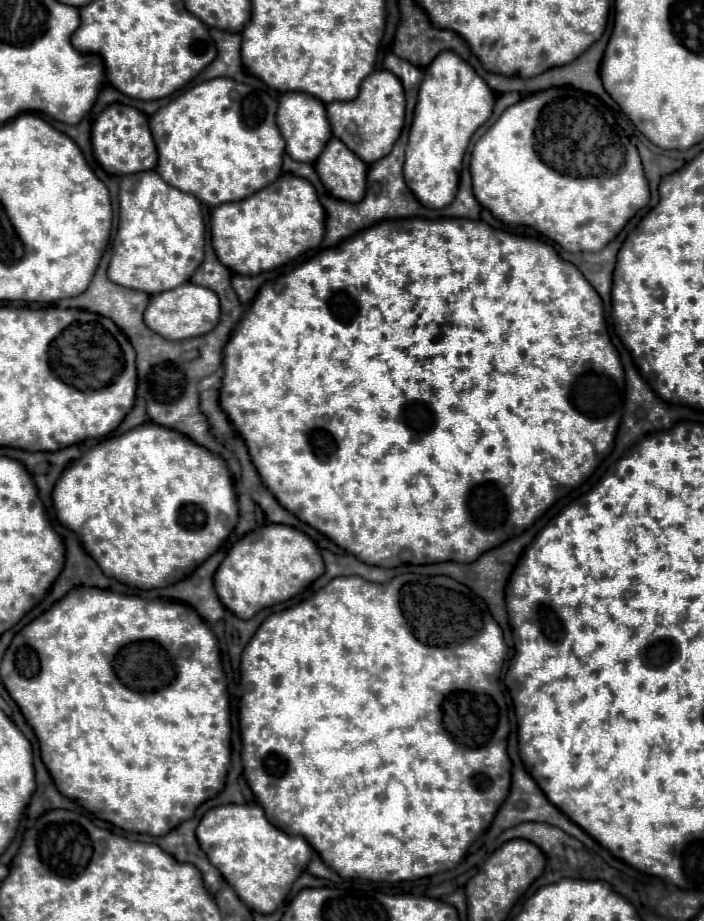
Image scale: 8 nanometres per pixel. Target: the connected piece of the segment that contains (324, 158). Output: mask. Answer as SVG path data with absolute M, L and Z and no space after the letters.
M330 138L316 160L316 172L332 196L346 202L358 202L364 198L368 164L362 162L342 140Z

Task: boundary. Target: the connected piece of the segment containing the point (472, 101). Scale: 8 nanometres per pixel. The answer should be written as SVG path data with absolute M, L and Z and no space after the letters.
M444 50L426 66L404 162L404 180L426 208L444 208L454 200L468 142L490 118L494 102L496 94L492 88L452 50Z

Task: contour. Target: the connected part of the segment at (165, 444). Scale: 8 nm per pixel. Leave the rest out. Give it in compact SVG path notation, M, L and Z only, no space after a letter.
M146 422L138 428L132 428L120 436L114 436L114 438L106 438L104 442L96 444L94 448L90 448L86 454L82 454L76 462L72 462L64 474L60 476L54 492L52 492L52 498L54 498L54 506L56 506L56 514L58 514L58 520L74 530L76 534L82 536L82 542L84 542L84 548L86 552L98 562L98 566L102 568L102 572L106 576L112 576L128 586L136 586L136 588L142 588L142 590L150 590L150 588L164 588L174 580L174 574L178 572L188 572L188 570L194 570L198 564L202 564L208 556L212 556L218 546L230 536L230 532L234 530L236 522L238 522L238 500L236 500L236 492L234 492L234 484L232 484L232 474L228 470L228 464L214 452L210 452L208 448L204 446L198 446L194 440L186 438L184 434L178 434L178 430L170 430L170 428L164 428L164 426L158 426L154 422Z

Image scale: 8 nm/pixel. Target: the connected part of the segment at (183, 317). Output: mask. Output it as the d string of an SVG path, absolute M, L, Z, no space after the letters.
M186 282L174 290L166 290L152 296L150 306L144 312L146 326L168 340L184 340L184 338L202 336L210 332L218 324L218 320L220 320L220 300L216 292L192 282Z

